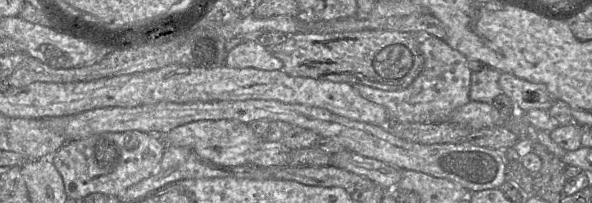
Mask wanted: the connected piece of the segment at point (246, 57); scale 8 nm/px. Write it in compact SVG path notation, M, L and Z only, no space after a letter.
M248 40L227 53L226 63L231 68L256 68L259 70L282 70L283 62L274 57L257 40Z

